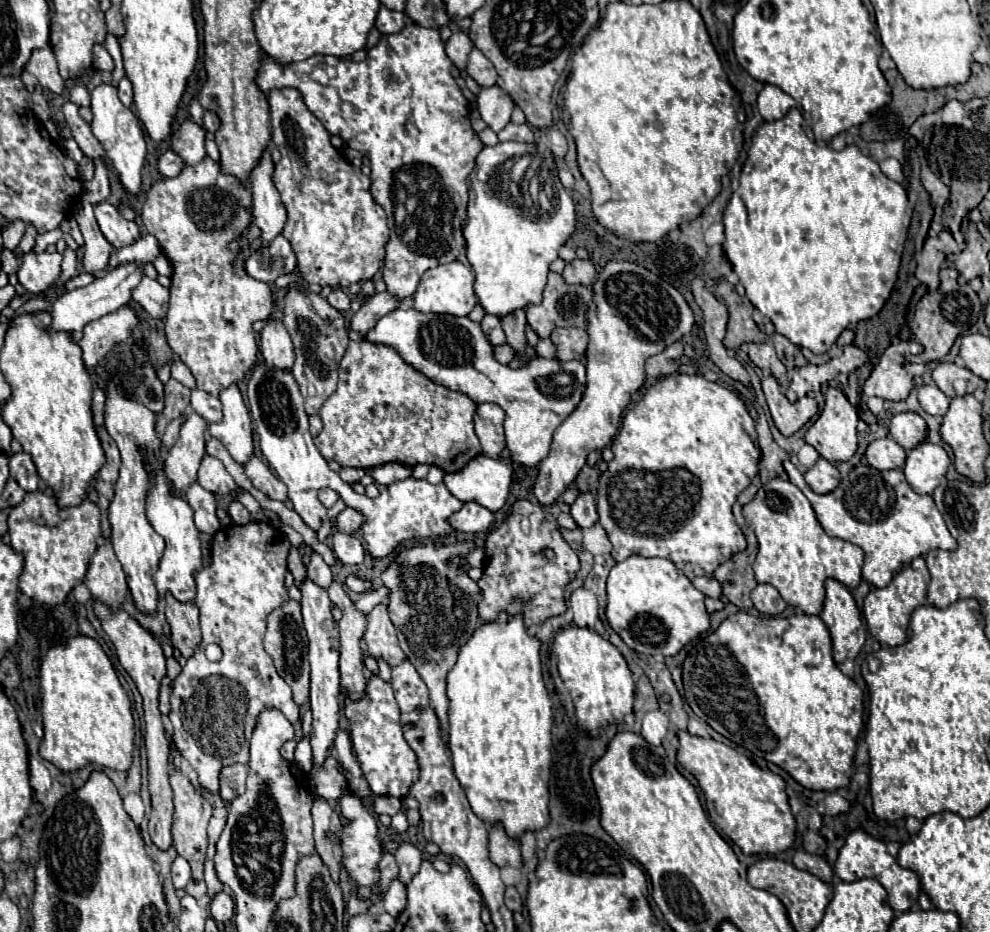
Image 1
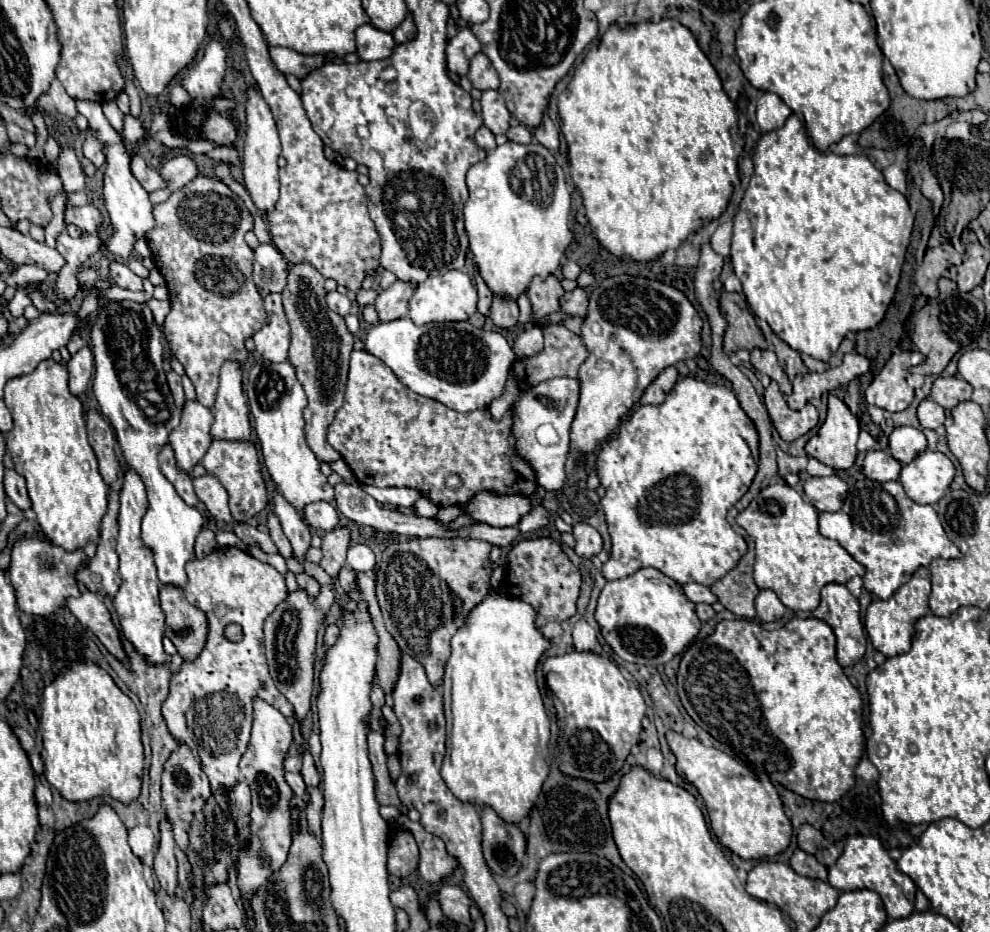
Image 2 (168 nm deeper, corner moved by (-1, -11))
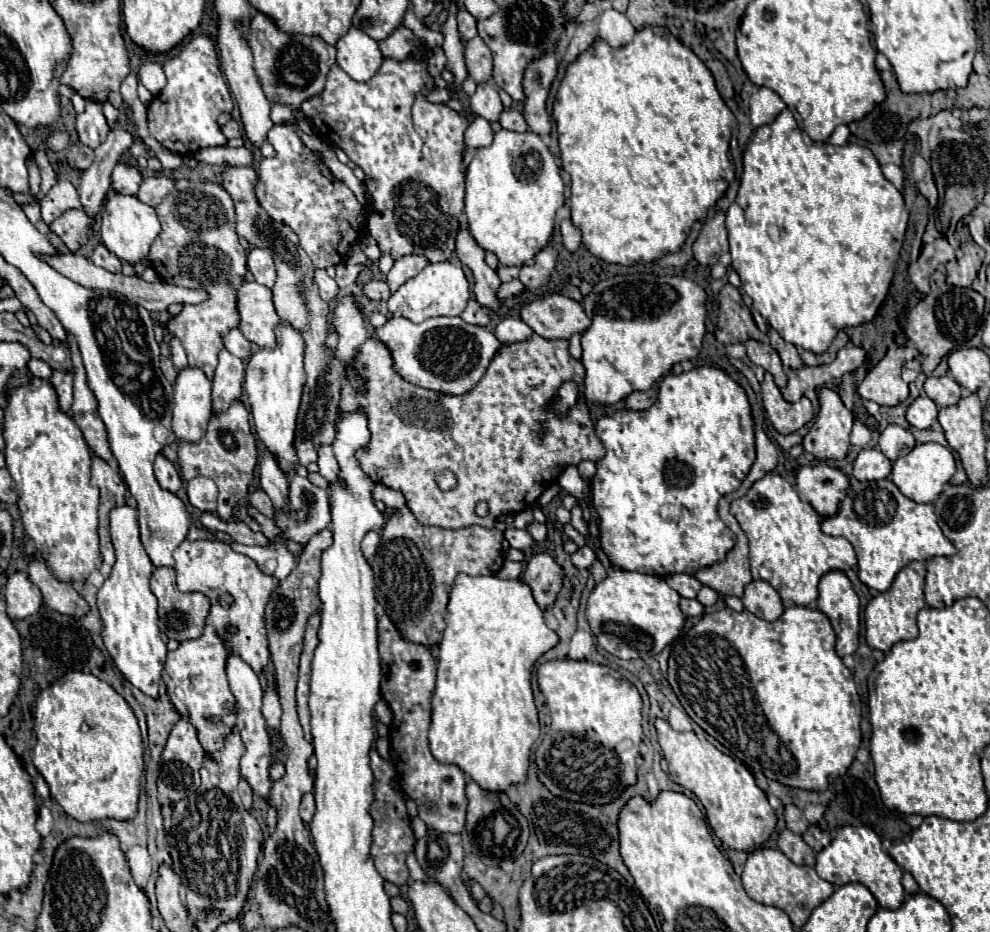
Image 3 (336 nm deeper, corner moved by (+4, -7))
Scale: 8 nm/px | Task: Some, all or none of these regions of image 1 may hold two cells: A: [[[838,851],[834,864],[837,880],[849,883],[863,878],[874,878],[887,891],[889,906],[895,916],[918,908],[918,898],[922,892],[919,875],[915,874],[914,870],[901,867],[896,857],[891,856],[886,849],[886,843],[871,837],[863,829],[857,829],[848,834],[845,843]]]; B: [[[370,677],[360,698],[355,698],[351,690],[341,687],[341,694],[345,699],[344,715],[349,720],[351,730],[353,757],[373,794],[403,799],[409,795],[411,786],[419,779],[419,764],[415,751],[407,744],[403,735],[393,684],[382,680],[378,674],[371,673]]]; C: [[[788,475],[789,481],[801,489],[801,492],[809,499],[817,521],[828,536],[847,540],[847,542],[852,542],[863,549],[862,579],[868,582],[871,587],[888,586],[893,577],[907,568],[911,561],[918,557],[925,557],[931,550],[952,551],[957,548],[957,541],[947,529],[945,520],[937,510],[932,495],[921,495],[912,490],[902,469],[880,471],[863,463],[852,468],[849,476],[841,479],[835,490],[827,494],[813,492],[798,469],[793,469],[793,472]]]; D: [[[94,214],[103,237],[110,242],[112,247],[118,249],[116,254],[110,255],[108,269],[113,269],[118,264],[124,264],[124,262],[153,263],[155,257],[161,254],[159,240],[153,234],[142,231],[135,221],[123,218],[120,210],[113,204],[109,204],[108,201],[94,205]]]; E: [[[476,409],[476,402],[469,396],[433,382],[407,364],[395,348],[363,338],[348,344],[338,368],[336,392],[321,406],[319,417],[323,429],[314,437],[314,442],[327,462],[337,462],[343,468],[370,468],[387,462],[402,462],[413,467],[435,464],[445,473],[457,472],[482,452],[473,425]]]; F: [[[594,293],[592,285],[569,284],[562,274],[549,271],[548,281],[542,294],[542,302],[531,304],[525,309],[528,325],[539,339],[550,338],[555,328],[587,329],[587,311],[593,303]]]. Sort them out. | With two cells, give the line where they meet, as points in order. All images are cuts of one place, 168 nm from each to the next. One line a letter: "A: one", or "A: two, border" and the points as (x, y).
A: one
B: one
C: one
D: two, border (143, 231), (134, 241), (118, 249)
E: one
F: one

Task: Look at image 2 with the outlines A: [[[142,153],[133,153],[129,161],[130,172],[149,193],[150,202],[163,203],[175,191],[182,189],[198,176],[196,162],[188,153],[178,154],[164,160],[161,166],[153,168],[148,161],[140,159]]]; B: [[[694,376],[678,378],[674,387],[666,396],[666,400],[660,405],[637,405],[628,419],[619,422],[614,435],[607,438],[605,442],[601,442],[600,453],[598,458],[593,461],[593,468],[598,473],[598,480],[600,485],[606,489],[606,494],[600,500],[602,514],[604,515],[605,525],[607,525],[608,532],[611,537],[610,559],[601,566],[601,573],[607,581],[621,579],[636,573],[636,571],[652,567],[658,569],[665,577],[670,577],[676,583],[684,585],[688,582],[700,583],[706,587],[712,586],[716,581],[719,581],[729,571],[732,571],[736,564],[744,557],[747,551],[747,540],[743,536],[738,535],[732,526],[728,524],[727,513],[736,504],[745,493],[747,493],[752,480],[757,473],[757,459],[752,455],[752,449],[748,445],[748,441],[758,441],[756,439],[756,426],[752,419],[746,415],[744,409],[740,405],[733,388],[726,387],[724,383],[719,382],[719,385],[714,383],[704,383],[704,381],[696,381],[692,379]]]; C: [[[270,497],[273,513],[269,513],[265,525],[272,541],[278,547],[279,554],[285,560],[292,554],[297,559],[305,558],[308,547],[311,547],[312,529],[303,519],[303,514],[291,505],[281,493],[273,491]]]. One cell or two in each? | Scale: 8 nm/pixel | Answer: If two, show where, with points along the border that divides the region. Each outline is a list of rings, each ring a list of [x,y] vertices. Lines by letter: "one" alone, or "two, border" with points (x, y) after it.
A: two, border (158, 169), (159, 175), (164, 181), (164, 186), (149, 193)
B: one
C: two, border (273, 511), (285, 537), (289, 541), (293, 553)

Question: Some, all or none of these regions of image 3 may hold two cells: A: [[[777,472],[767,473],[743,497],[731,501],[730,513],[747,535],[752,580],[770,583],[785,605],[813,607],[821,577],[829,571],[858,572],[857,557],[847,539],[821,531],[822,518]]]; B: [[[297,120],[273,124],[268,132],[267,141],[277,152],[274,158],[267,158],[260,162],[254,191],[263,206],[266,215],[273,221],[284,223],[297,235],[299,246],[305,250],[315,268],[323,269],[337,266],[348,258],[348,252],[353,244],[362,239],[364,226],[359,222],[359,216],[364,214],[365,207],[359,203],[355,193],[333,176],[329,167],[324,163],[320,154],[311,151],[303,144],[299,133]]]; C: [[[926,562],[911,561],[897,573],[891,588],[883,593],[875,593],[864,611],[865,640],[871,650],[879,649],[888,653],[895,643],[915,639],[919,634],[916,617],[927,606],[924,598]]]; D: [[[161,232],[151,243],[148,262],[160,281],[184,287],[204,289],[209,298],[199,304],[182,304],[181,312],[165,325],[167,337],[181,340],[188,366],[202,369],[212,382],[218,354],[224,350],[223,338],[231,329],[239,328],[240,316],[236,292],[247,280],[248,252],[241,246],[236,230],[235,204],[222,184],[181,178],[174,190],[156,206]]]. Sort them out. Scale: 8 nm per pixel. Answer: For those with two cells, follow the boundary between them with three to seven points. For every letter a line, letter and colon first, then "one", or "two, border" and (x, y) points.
A: one
B: one
C: one
D: one

